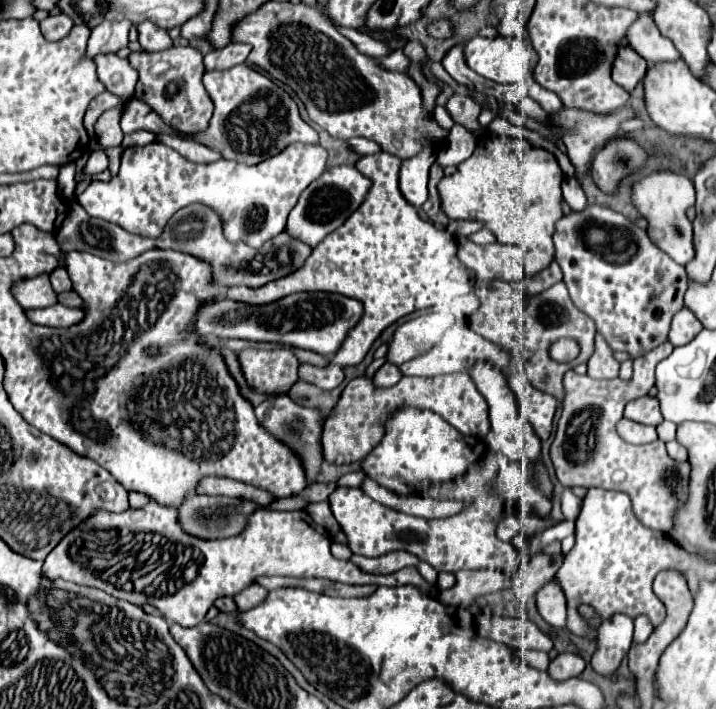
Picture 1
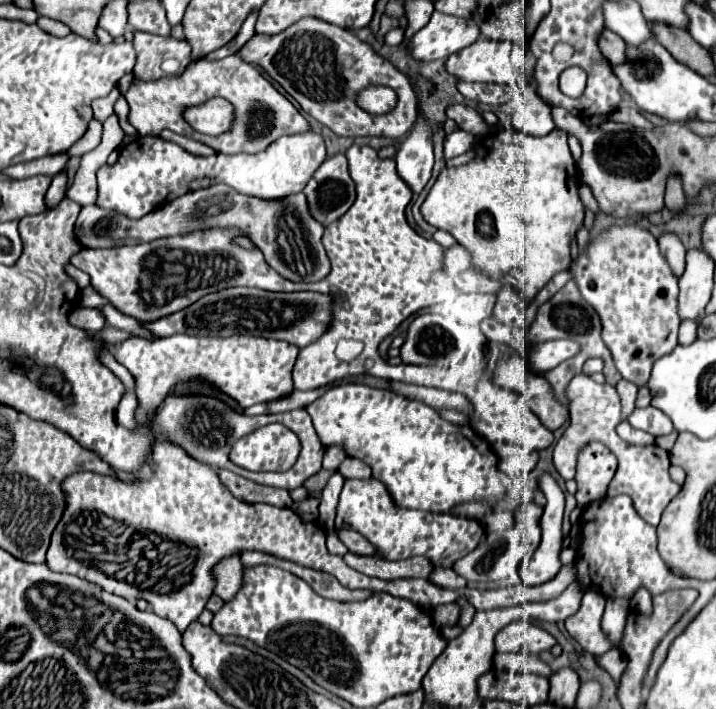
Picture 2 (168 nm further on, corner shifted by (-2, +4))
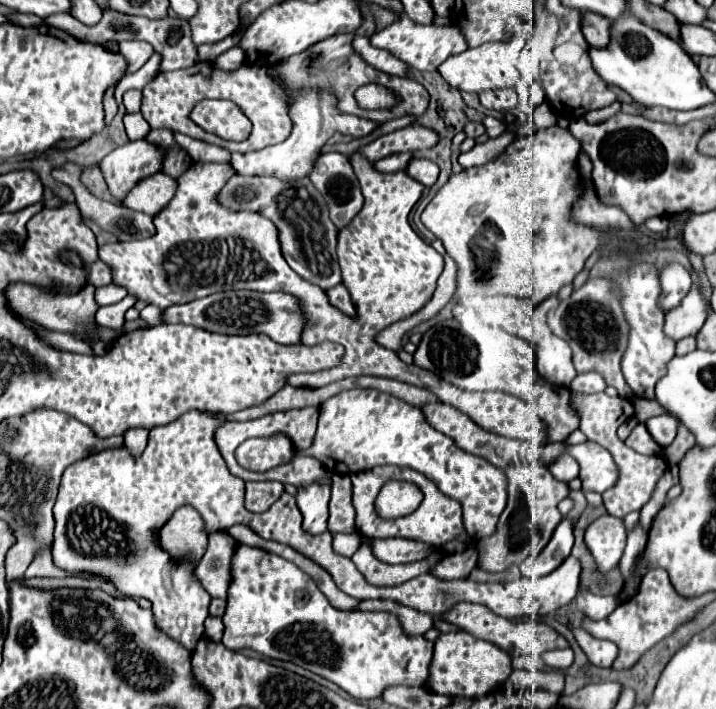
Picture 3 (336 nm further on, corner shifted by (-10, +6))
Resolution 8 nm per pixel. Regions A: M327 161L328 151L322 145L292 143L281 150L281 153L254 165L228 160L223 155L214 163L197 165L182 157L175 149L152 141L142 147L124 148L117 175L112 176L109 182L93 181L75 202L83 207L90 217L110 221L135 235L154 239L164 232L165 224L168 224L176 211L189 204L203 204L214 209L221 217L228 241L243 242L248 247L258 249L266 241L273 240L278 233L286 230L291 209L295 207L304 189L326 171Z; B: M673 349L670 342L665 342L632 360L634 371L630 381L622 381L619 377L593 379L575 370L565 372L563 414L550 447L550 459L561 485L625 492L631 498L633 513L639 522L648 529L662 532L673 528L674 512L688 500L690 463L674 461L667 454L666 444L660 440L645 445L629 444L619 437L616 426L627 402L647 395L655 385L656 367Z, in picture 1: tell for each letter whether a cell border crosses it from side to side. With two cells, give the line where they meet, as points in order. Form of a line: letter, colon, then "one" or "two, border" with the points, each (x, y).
A: one
B: one

